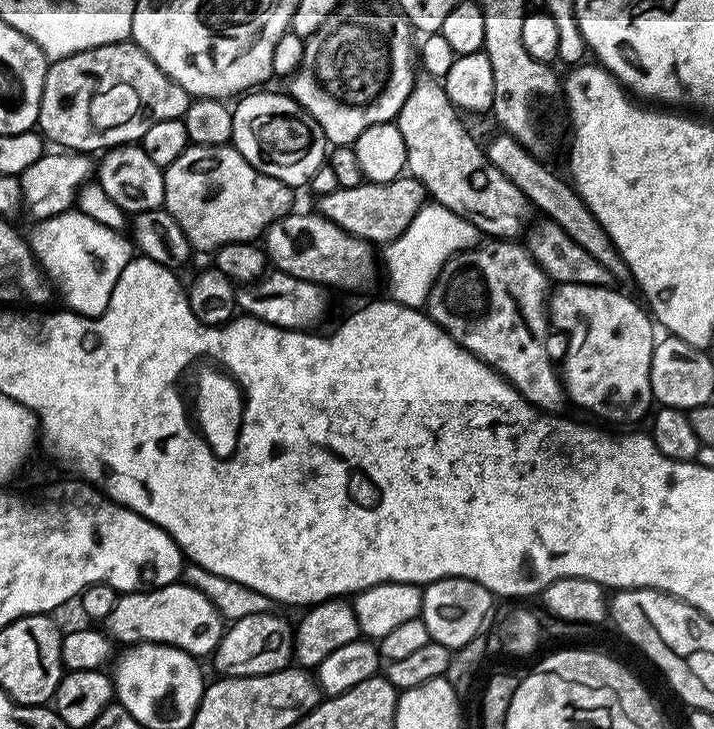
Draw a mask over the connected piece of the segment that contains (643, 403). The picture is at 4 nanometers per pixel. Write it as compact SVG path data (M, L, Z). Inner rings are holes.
M559 285L548 297L548 314L551 327L568 335L564 368L562 364L567 399L604 420L613 420L616 423L613 425L628 426L631 420L647 417L653 407L650 358L658 336L652 333L653 317L626 293L614 289L612 286Z

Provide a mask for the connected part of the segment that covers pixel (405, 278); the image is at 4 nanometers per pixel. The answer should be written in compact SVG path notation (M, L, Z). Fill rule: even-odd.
M435 202L424 203L418 210L418 214L414 214L410 226L406 226L406 230L402 230L402 234L398 234L398 238L394 238L388 244L383 245L382 272L383 275L384 272L388 275L387 295L391 299L397 300L399 304L404 304L407 308L423 309L427 305L430 290L434 286L438 274L446 266L448 259L460 252L465 252L467 248L473 247L477 240L476 227L469 220L454 214L454 210L450 210L441 204Z

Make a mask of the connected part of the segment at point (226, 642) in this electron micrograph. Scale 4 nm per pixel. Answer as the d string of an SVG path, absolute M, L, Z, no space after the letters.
M272 610L262 614L250 614L247 618L238 618L225 627L224 636L218 642L216 651L210 657L212 668L217 677L225 676L261 676L274 674L289 667L294 660L294 628Z

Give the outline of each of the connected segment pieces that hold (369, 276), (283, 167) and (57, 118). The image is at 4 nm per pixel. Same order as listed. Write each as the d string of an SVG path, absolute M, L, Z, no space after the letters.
M289 214L283 216L278 222L274 222L269 226L268 231L264 233L262 237L262 247L271 263L275 265L277 269L281 272L289 272L291 276L297 276L303 280L312 280L315 284L321 286L329 286L328 284L333 284L336 288L360 288L363 284L368 284L372 279L375 278L376 272L378 276L378 256L374 253L373 245L369 244L366 240L360 240L356 236L350 235L346 230L342 230L334 222L330 222L326 217L319 214L313 214L313 216L296 216L297 214Z
M253 90L237 99L232 108L234 130L230 141L238 149L242 158L262 174L278 178L293 190L311 185L314 174L326 162L330 152L328 140L324 137L322 126L293 96L280 92Z
M107 44L49 63L46 86L42 86L42 106L38 121L39 131L45 141L61 149L81 154L100 154L122 144L143 141L146 130L154 122L183 120L190 97L178 82L174 82L137 44Z

